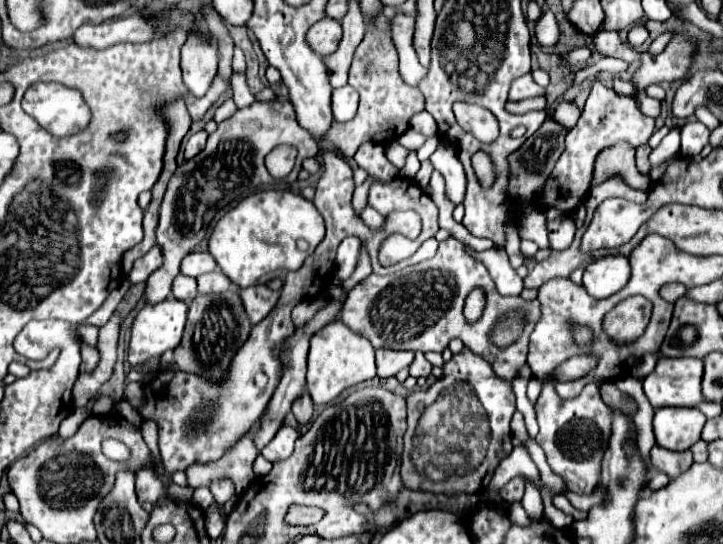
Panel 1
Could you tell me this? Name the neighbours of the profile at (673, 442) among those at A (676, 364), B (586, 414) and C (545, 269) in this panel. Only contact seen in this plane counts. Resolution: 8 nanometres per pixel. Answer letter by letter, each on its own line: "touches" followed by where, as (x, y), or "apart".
A: touches (677, 406)
B: apart
C: apart

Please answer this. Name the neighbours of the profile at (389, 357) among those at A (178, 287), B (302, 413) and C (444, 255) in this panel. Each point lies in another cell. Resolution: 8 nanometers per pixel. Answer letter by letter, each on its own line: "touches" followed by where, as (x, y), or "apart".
A: apart
B: apart
C: touches (395, 349)

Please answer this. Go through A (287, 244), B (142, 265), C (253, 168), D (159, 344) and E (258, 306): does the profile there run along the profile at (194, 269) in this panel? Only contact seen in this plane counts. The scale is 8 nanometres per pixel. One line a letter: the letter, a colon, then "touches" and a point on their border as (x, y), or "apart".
A: touches (214, 269)
B: apart
C: touches (182, 259)
D: apart
E: apart

